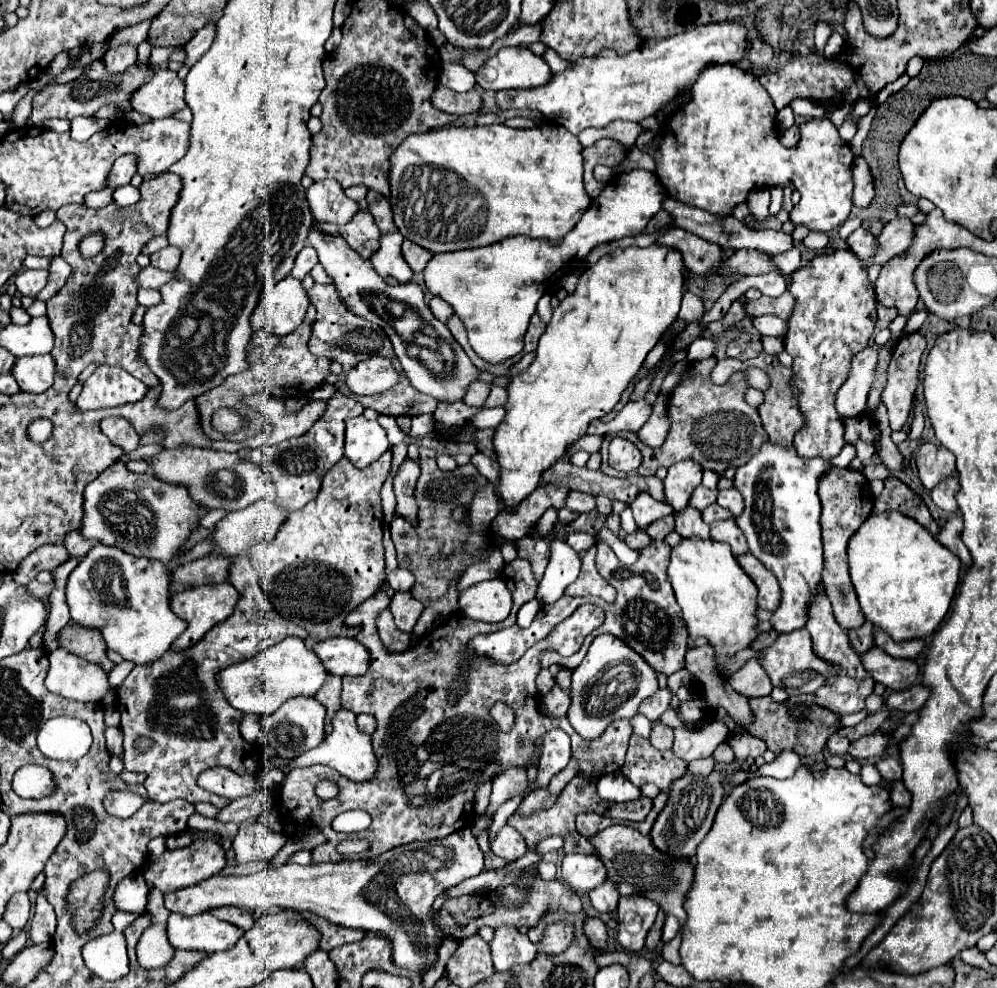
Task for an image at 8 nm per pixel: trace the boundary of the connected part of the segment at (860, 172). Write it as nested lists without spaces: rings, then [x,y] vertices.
[[[862,157],[854,159],[854,197],[852,203],[860,209],[868,207],[870,201],[874,199],[874,183],[870,169]]]

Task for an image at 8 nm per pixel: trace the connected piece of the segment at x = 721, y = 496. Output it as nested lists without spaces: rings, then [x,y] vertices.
[[[732,487],[732,489],[718,489],[718,505],[726,507],[732,511],[732,515],[740,515],[740,509],[744,509],[742,495]]]

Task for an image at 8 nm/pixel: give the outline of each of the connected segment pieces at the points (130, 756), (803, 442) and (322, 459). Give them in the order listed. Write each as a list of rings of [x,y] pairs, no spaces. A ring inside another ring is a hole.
[[[160,659],[150,665],[138,665],[124,679],[118,689],[118,711],[122,715],[122,733],[128,771],[146,773],[148,779],[144,787],[148,789],[148,799],[196,799],[212,803],[222,809],[230,801],[224,797],[212,797],[196,785],[202,771],[222,765],[238,775],[254,775],[258,769],[256,759],[252,759],[252,745],[240,735],[240,717],[224,695],[166,695],[166,683],[160,683]],[[140,737],[152,739],[148,751],[138,751],[136,741]]]
[[[848,249],[816,255],[806,267],[800,267],[792,273],[792,279],[788,283],[788,291],[792,291],[796,305],[790,315],[790,329],[784,335],[784,347],[792,355],[792,371],[794,371],[794,383],[800,391],[798,395],[798,409],[804,415],[802,429],[794,435],[794,445],[798,455],[804,457],[834,457],[838,451],[846,445],[844,441],[844,423],[840,423],[840,417],[834,409],[834,397],[840,385],[846,381],[850,371],[850,361],[856,355],[856,351],[864,351],[868,347],[868,341],[874,331],[876,323],[876,297],[874,287],[868,281],[866,271],[860,267],[860,259],[852,255]]]
[[[336,393],[328,403],[326,411],[320,415],[320,419],[302,435],[294,437],[288,441],[282,441],[278,445],[264,445],[256,449],[240,449],[238,455],[246,461],[252,461],[258,465],[262,471],[268,473],[270,481],[274,483],[276,489],[276,505],[286,509],[286,511],[298,511],[302,509],[308,501],[312,501],[318,491],[322,477],[328,473],[328,469],[340,461],[344,455],[344,419],[350,415],[362,415],[364,407],[346,397]]]

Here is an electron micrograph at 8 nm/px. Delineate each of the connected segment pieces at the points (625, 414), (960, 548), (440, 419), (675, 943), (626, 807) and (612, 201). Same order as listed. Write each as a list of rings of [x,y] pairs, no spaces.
[[[640,399],[634,403],[626,403],[622,407],[622,411],[614,417],[614,421],[604,423],[604,421],[596,421],[588,427],[588,435],[606,435],[606,433],[622,433],[622,431],[638,431],[650,417],[652,407]]]
[[[952,515],[952,517],[948,517],[946,525],[940,529],[938,541],[962,561],[962,567],[966,571],[972,565],[972,559],[970,559],[970,551],[966,549],[966,545],[960,539],[960,533],[962,533],[962,517],[960,515]]]
[[[464,401],[440,403],[440,405],[438,405],[438,411],[434,413],[434,421],[436,421],[436,425],[444,425],[444,427],[460,427],[460,425],[464,425],[474,413],[478,413],[478,409],[468,407]]]
[[[678,933],[678,939],[672,939],[672,941],[668,941],[668,943],[662,947],[662,959],[668,961],[668,963],[672,963],[672,965],[680,965],[678,947],[680,947],[680,933]]]
[[[576,775],[566,787],[564,791],[558,795],[558,801],[554,807],[546,809],[546,811],[536,811],[536,813],[530,813],[530,815],[522,815],[522,813],[514,813],[508,817],[508,825],[514,827],[516,831],[520,831],[520,835],[524,837],[528,849],[534,849],[542,839],[546,837],[552,837],[552,835],[560,835],[564,837],[564,851],[566,853],[592,853],[592,845],[588,843],[586,837],[582,837],[576,827],[574,827],[574,819],[576,815],[580,813],[586,813],[586,811],[594,811],[594,813],[600,813],[600,815],[608,815],[608,817],[626,817],[626,819],[644,819],[652,807],[652,801],[648,797],[640,797],[640,799],[634,799],[634,801],[626,801],[626,803],[608,803],[608,801],[602,801],[594,791],[592,791],[592,785],[596,785],[596,779],[586,779],[582,775]]]
[[[644,169],[620,173],[592,199],[588,211],[560,243],[516,235],[488,247],[434,253],[424,269],[426,287],[432,295],[442,297],[460,317],[476,355],[492,365],[502,363],[522,351],[530,317],[536,311],[538,299],[546,293],[546,287],[560,281],[562,275],[572,271],[594,247],[638,235],[660,211],[660,201],[664,197],[666,191],[660,187],[654,173]]]

